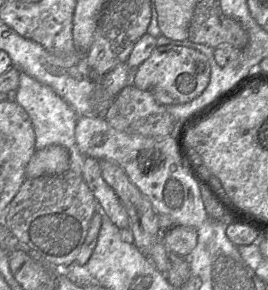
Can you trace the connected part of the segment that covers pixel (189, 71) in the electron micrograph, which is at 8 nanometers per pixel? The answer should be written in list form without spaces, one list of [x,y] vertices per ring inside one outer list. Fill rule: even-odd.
[[[157,46],[149,58],[133,70],[131,84],[149,91],[163,106],[181,105],[199,97],[210,81],[210,64],[201,52],[182,46]]]

